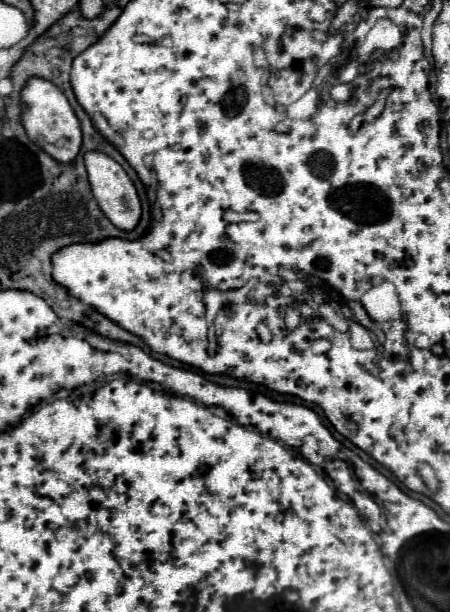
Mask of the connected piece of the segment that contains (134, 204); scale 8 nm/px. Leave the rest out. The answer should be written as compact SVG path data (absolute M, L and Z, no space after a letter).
M88 151L84 155L84 165L88 171L88 181L92 187L92 195L96 195L96 201L100 203L100 209L104 211L104 215L108 215L108 219L112 219L112 223L124 231L130 231L138 225L140 221L140 199L136 193L136 187L132 185L130 177L126 175L126 171L108 155L100 153L100 151Z

